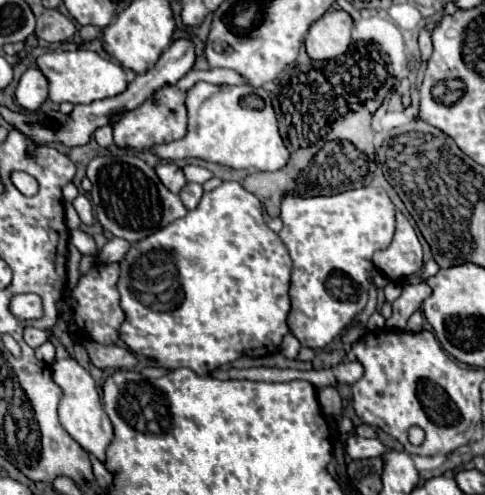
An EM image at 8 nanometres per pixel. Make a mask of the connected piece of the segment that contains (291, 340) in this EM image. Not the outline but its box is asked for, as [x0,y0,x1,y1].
[280,334,300,360]

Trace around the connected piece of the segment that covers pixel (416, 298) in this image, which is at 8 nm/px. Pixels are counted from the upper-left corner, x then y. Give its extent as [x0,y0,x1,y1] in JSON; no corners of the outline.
[386,284,430,330]

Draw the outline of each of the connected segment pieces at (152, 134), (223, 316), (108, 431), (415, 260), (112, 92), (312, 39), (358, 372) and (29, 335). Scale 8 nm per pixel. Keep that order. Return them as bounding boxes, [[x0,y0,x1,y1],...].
[[114,86,186,150],[116,182,292,374],[50,336,114,462],[374,212,422,282],[38,50,128,104],[306,10,352,60],[332,362,364,384],[24,328,48,348]]

